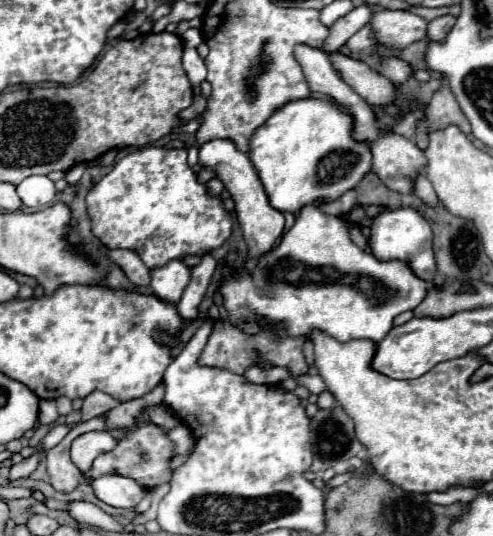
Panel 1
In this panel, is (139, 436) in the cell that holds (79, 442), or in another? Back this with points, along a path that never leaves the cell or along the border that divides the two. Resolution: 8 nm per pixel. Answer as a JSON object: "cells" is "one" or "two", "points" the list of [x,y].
{"cells":"two","points":[[82,473],[88,471],[88,467],[91,467],[93,460],[97,456],[113,450],[116,446],[116,440]]}

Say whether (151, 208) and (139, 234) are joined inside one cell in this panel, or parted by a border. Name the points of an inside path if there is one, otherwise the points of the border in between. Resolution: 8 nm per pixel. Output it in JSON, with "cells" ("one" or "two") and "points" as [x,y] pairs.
{"cells":"one","points":[[153,223]]}

